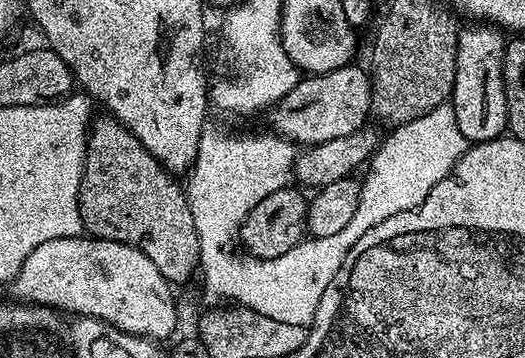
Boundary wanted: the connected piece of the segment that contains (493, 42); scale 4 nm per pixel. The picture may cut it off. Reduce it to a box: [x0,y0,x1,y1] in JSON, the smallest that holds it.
[449,23,507,143]

